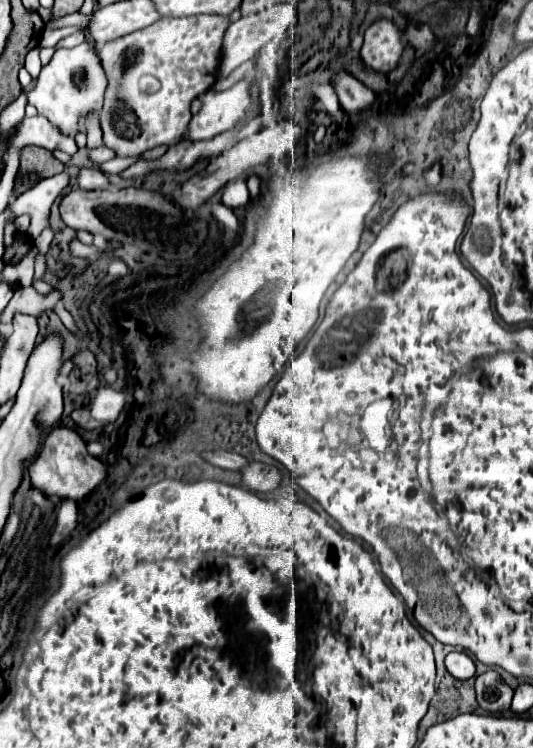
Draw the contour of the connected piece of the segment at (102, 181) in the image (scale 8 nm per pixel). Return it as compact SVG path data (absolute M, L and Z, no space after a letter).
M82 167L78 171L76 181L78 181L78 187L80 189L88 189L88 191L100 189L100 187L104 187L108 183L108 179L104 177L102 171L98 171L98 169L86 169L86 167Z

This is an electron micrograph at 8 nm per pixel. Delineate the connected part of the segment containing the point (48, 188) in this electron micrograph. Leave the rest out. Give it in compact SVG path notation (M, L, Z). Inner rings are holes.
M66 173L46 177L42 179L40 185L36 185L32 191L26 191L22 197L18 197L12 203L14 215L24 215L24 213L30 215L32 223L28 231L32 231L34 239L38 239L40 233L50 225L50 207L66 185L68 185Z

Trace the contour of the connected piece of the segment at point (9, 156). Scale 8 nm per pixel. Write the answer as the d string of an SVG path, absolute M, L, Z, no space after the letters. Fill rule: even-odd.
M42 115L36 117L24 117L16 127L14 133L8 137L8 153L6 153L6 165L16 165L16 155L24 145L38 145L44 149L60 149L68 155L74 155L78 151L74 137L60 135L56 127Z

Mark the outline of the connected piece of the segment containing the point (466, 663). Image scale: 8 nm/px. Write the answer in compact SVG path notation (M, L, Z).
M462 651L448 653L444 665L446 665L448 673L450 673L452 677L460 679L460 681L474 677L474 673L476 673L476 665L474 665L474 661L472 661L466 653L462 653Z

